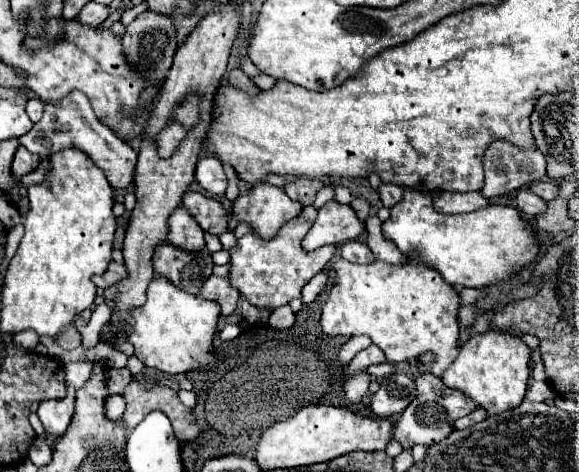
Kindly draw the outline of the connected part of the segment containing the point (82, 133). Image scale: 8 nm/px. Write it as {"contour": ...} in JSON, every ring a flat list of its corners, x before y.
{"contour":[[72,91,68,97,64,97,60,103,44,105,44,117,26,133,20,137,20,143,30,151,40,157,50,157,56,151,76,147,84,153,88,153,94,163,104,171,106,179,110,181,112,187,116,189,128,189,134,183,134,169,136,169,136,151,118,139,106,125,98,121,98,117,92,111,92,105,88,97,80,91]]}

